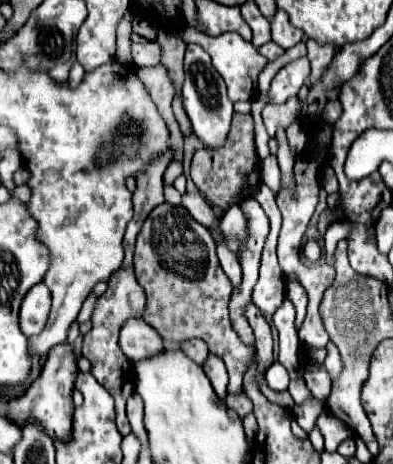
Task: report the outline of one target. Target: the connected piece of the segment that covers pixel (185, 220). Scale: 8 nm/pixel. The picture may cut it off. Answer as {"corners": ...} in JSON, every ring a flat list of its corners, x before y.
{"corners":[[162,203,152,209,138,233,134,267,136,279,148,297,142,319,154,327,164,341,182,343,194,337,206,341,210,353,220,357,228,369,228,393,240,395,242,377,254,349,244,345,230,325,228,301,232,285,218,265,212,231,198,225,198,221,194,221,180,205,174,207,170,203]]}

